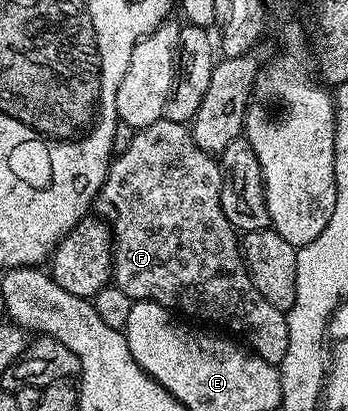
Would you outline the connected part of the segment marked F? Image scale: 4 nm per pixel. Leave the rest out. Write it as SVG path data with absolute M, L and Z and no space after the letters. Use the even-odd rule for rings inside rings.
M162 117L154 124L137 130L134 140L130 140L130 148L126 148L126 152L113 157L111 164L108 166L106 180L102 184L94 203L95 213L107 220L112 227L112 278L114 279L114 285L122 288L122 292L126 292L126 296L130 296L137 302L157 302L168 310L179 312L181 315L193 314L196 318L209 318L212 322L225 322L233 330L233 332L231 331L233 335L241 334L245 338L243 341L246 343L247 349L272 366L279 367L280 362L286 356L286 348L290 344L288 319L283 311L274 308L274 305L264 299L260 292L249 288L248 269L241 254L241 239L238 237L237 230L230 224L230 220L226 220L226 216L222 212L221 192L222 176L220 175L219 161L213 155L207 154L202 148L198 148L191 129L185 123L166 120Z

